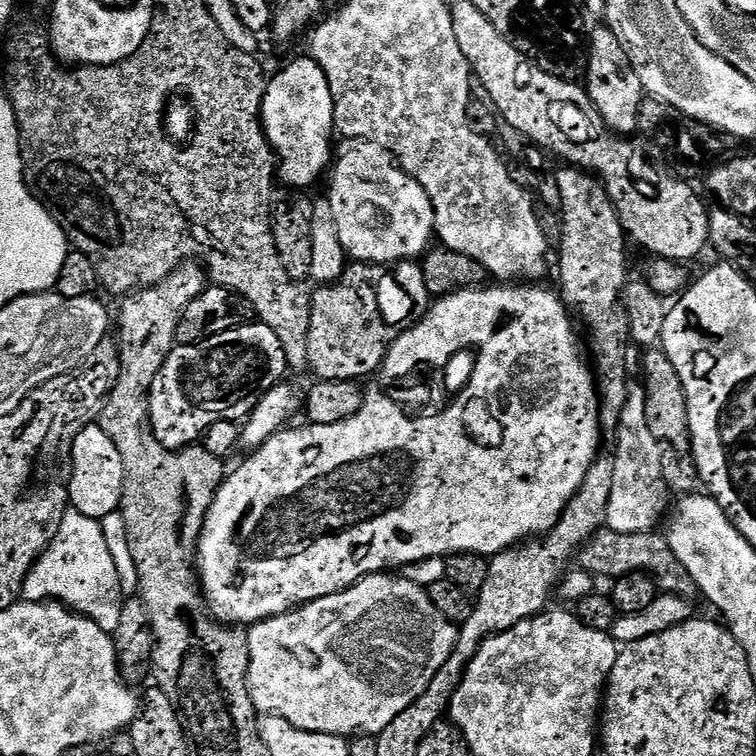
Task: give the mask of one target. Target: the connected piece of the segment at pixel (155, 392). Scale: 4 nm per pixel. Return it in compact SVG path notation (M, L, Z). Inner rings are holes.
M249 322L199 343L173 348L148 389L148 417L152 419L152 429L160 445L173 450L195 445L214 422L235 417L235 412L242 411L243 400L251 398L252 391L263 382L264 376L274 375L276 367L281 367L282 353L276 345L279 345L279 338L270 326Z

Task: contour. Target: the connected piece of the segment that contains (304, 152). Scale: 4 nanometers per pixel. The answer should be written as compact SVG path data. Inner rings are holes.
M310 56L288 65L268 83L262 106L264 133L278 159L278 176L294 190L306 190L332 162L333 95L325 72Z

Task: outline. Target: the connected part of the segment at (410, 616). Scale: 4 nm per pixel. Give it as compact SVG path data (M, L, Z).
M377 574L375 576L363 576L357 584L351 584L346 590L335 592L329 596L323 596L317 600L311 600L308 604L302 604L290 612L284 612L281 616L272 616L269 620L263 620L251 625L247 629L248 634L248 689L252 695L252 701L257 713L270 716L281 716L294 726L298 726L307 732L318 734L330 734L331 736L343 736L352 738L355 732L372 732L379 734L402 714L415 700L422 698L434 682L434 674L442 670L442 666L450 658L454 636L448 633L450 621L434 606L434 602L428 597L425 585L415 584L404 574Z

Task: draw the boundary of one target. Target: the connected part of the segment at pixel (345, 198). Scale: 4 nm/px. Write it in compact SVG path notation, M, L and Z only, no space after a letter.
M347 138L341 139L335 145L334 148L334 167L331 169L332 172L332 189L326 193L326 199L332 208L332 221L334 226L338 230L338 242L342 242L345 253L353 261L362 264L383 264L385 266L391 266L399 264L402 260L410 260L413 262L419 261L421 257L425 255L433 247L434 244L434 229L436 226L436 211L432 208L432 200L428 196L428 191L420 185L416 179L408 175L403 168L399 167L397 161L392 155L388 153L382 146L378 146L374 142L369 140L349 140Z

